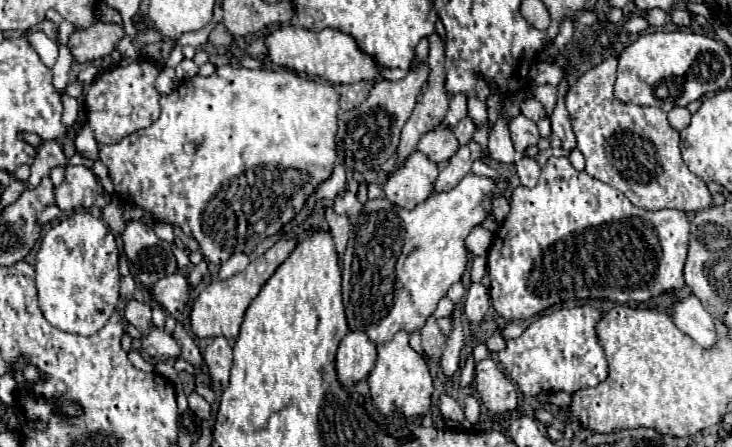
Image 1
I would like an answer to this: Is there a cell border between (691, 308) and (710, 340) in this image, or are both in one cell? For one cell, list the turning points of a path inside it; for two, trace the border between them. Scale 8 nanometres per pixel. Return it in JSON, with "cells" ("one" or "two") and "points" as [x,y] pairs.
{"cells":"one","points":[[693,326]]}

